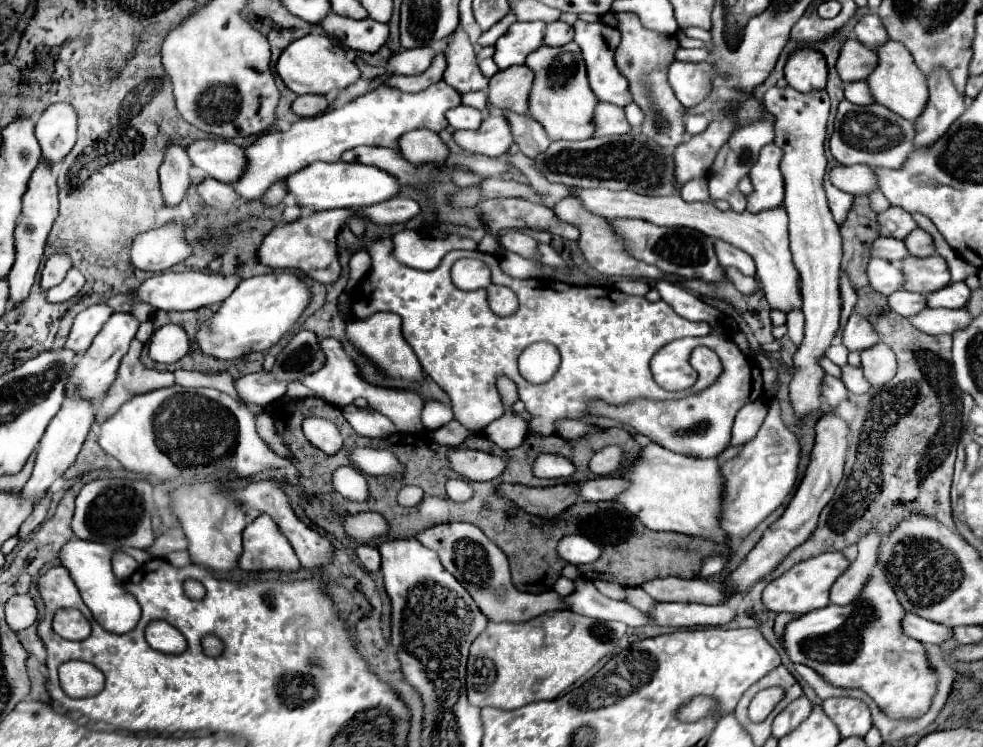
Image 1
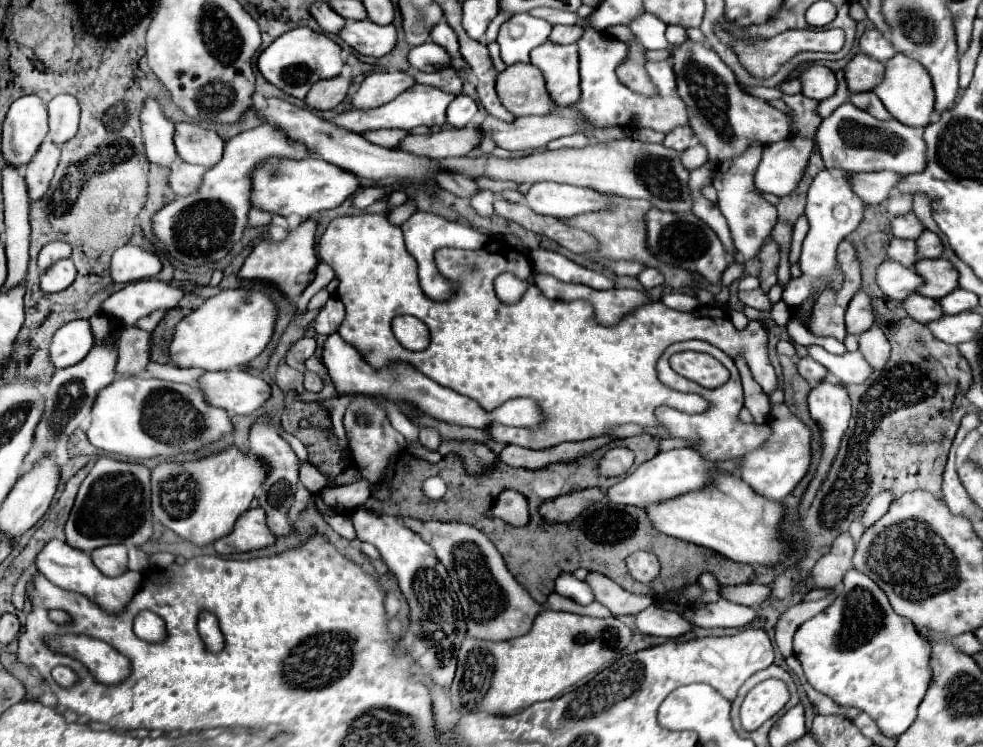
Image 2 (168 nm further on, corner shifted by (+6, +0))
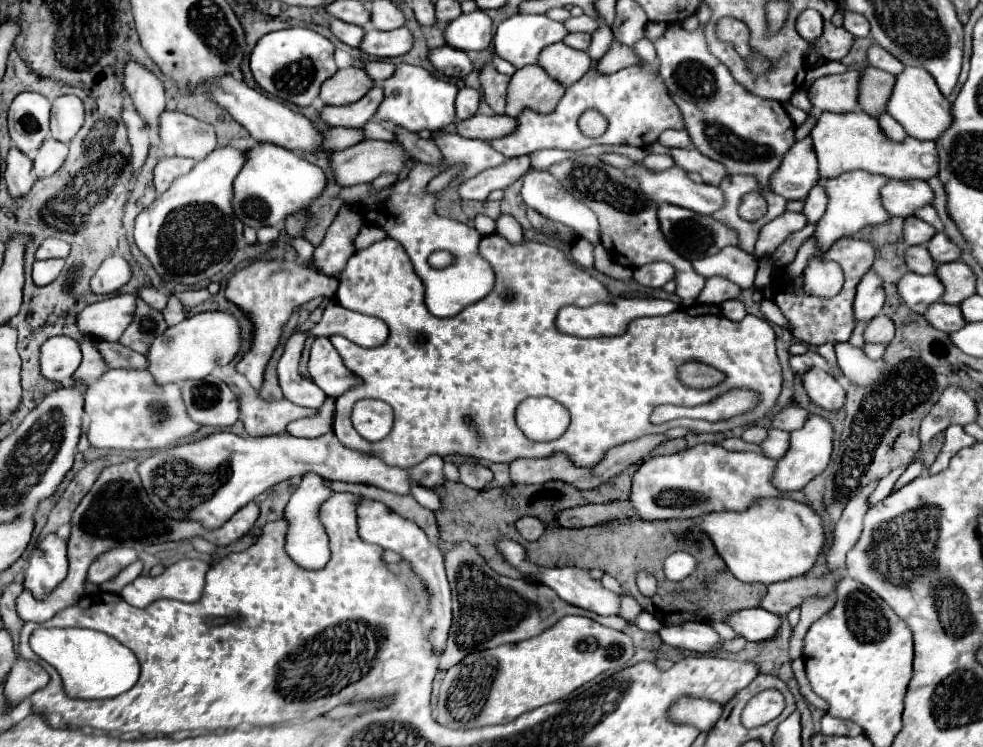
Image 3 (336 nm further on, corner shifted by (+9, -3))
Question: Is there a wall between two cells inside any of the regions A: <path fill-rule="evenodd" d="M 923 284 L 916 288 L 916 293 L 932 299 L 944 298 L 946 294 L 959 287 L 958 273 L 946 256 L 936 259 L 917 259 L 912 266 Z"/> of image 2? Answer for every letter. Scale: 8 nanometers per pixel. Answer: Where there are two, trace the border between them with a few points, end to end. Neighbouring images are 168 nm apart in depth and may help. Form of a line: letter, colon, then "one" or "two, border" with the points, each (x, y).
A: one

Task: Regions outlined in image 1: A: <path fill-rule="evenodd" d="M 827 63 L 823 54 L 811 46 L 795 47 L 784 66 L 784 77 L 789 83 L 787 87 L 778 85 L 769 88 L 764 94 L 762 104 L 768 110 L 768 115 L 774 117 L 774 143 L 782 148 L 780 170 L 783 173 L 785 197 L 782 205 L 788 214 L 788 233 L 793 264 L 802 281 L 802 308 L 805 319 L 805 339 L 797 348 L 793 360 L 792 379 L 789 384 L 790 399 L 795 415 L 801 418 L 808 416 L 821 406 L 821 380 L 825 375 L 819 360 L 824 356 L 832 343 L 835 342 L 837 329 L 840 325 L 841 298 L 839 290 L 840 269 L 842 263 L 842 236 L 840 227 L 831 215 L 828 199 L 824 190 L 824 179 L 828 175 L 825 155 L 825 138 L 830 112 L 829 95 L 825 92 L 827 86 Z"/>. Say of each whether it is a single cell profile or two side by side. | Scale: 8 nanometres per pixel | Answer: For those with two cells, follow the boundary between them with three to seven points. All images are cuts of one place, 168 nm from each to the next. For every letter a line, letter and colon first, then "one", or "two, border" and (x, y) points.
A: two, border (788, 85), (801, 92), (824, 91)

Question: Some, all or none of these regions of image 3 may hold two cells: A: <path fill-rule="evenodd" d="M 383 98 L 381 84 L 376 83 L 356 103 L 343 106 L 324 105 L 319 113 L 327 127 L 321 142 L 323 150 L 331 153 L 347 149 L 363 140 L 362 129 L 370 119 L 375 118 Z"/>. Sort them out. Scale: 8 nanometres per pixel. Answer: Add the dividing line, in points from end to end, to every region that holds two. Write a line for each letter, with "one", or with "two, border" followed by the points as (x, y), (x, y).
A: two, border (327, 128), (330, 126), (343, 126), (359, 128), (361, 130)

